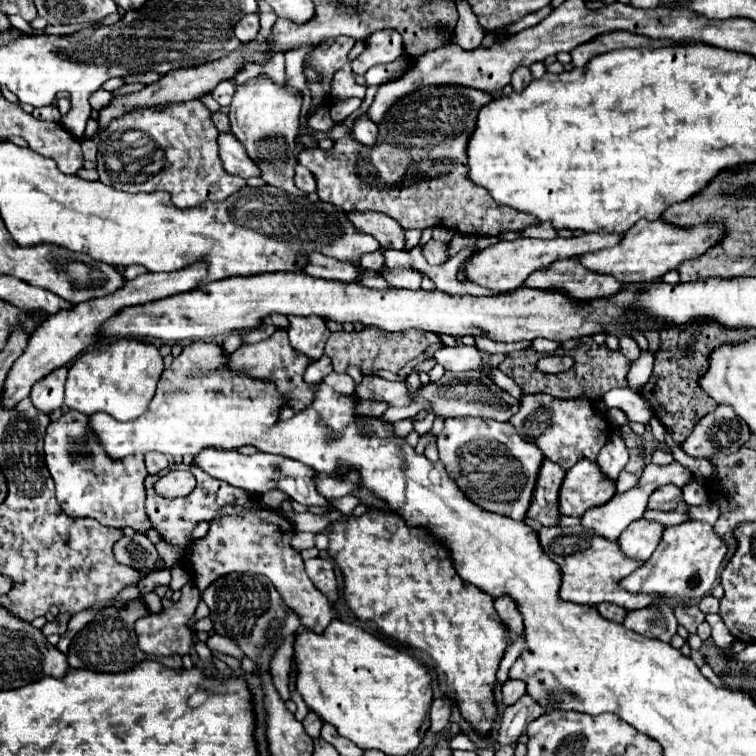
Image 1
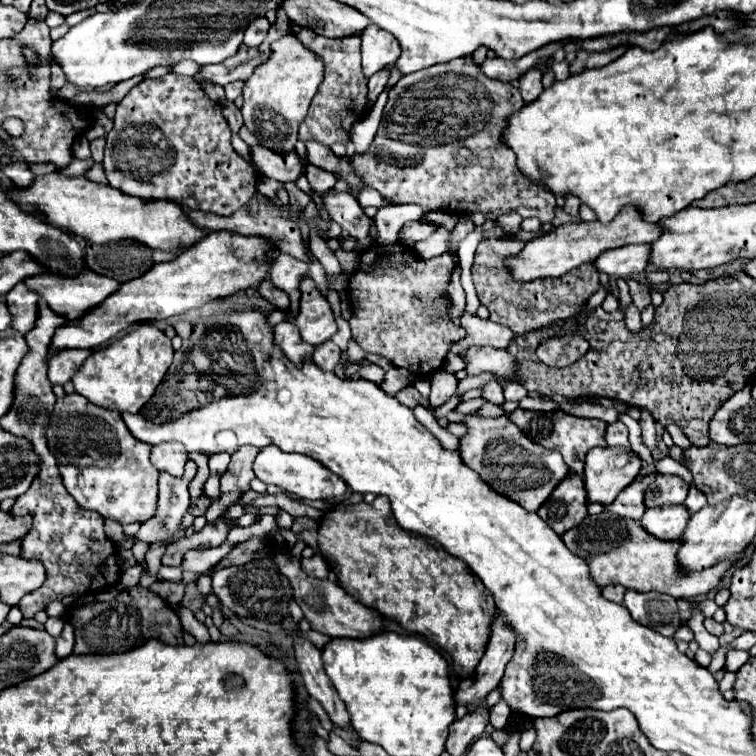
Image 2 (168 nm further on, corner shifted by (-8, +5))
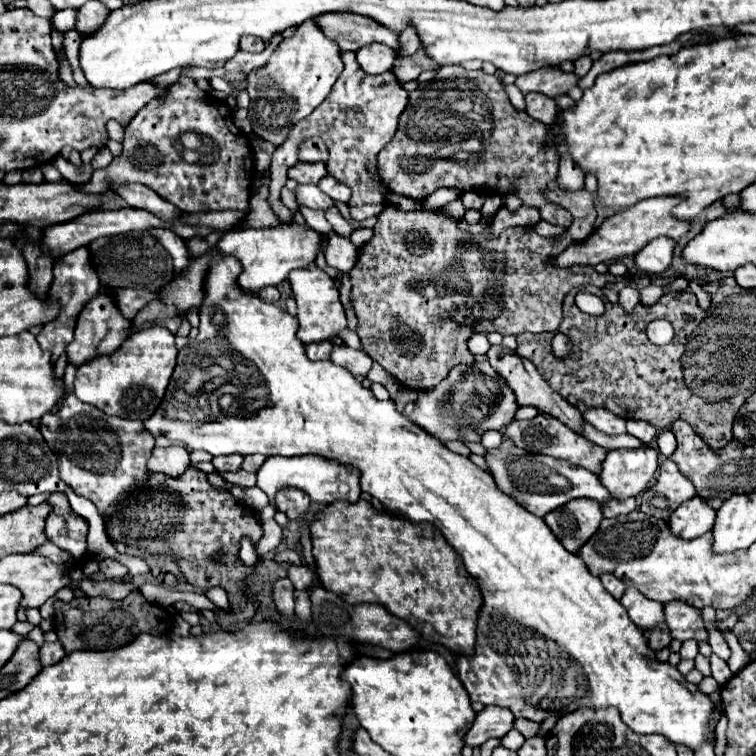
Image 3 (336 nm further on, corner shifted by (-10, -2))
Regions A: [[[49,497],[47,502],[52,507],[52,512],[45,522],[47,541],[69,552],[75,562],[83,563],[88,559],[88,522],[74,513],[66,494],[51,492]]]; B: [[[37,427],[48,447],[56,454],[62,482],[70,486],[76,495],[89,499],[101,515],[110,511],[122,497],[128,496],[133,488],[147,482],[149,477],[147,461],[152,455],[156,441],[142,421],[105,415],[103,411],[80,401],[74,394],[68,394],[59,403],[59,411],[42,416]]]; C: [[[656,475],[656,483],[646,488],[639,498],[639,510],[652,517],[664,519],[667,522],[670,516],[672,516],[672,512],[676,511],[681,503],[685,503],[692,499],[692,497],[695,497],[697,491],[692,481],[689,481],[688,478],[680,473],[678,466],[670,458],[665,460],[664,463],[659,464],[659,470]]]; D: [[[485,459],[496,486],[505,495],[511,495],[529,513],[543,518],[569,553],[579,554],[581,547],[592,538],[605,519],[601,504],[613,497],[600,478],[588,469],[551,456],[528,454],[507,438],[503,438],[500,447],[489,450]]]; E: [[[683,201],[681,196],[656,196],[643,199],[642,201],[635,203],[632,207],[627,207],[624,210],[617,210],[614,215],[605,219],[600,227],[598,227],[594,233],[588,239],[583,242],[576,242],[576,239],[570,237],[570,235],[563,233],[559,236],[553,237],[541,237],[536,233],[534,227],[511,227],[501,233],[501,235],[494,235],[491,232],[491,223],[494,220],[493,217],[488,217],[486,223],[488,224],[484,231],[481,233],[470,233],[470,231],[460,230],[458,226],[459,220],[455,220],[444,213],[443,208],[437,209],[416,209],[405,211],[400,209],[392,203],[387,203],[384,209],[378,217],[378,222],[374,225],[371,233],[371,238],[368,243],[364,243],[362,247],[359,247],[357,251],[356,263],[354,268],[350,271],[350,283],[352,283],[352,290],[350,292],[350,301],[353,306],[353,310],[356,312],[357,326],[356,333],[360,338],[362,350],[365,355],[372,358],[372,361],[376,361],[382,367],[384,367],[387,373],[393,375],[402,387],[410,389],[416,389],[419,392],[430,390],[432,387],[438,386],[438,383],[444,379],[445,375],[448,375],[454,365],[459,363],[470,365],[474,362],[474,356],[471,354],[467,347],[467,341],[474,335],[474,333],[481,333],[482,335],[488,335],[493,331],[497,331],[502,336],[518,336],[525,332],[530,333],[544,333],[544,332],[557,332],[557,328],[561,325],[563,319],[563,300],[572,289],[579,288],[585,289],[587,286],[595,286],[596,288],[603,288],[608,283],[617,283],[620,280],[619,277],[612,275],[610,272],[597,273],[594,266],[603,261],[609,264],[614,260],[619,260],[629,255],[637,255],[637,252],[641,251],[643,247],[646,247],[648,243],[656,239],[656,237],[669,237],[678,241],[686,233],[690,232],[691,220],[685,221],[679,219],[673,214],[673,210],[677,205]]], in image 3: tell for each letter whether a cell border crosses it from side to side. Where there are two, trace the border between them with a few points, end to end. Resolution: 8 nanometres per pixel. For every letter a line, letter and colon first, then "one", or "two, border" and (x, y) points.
A: one
B: one
C: one
D: two, border (601, 503), (591, 498), (575, 498), (558, 506), (543, 518)
E: two, border (577, 243), (570, 244), (553, 261), (560, 266), (569, 266), (576, 263), (593, 266)

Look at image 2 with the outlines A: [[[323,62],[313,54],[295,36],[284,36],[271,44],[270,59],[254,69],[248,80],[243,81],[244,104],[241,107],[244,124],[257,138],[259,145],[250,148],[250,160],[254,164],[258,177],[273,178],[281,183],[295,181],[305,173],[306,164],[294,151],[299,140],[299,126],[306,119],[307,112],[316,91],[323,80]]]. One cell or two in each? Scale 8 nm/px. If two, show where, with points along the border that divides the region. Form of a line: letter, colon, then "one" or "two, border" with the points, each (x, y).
A: two, border (259, 145), (261, 144), (278, 153), (293, 151)

